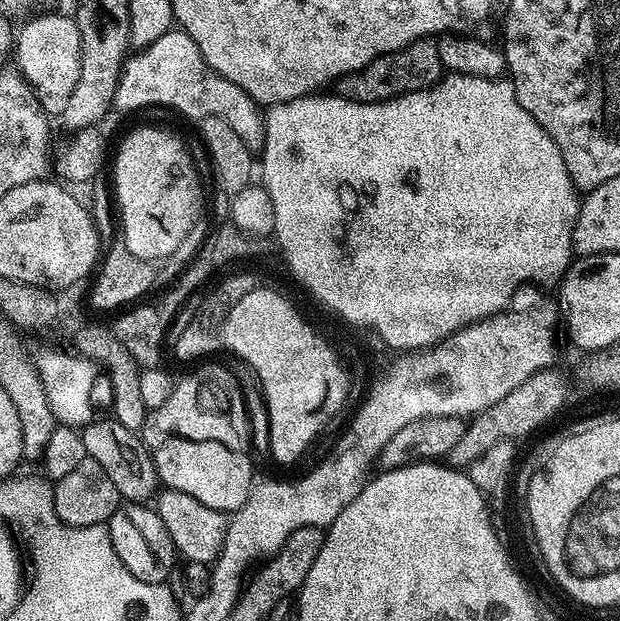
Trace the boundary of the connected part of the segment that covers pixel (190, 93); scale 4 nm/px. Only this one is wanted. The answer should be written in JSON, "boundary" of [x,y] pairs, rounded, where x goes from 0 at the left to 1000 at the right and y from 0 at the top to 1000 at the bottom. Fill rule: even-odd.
{"boundary":[[[276,48],[242,71],[223,76],[219,82],[195,110],[181,164],[184,176],[221,180],[226,174],[255,167],[260,174],[281,174],[298,187],[311,185],[318,196],[345,187],[366,196],[366,203],[373,203],[373,209],[392,222],[403,242],[419,242],[426,235],[427,190],[423,176],[397,148],[385,145],[379,132],[366,132],[366,126],[339,113],[327,87],[321,87],[321,74],[308,68],[302,53]]]}

